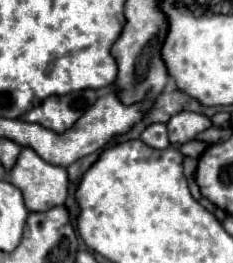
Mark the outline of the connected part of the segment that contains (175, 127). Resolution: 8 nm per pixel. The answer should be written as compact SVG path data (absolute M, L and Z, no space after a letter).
M179 112L167 122L169 142L173 146L181 146L193 138L197 138L205 128L211 126L211 120L203 114L195 112Z

